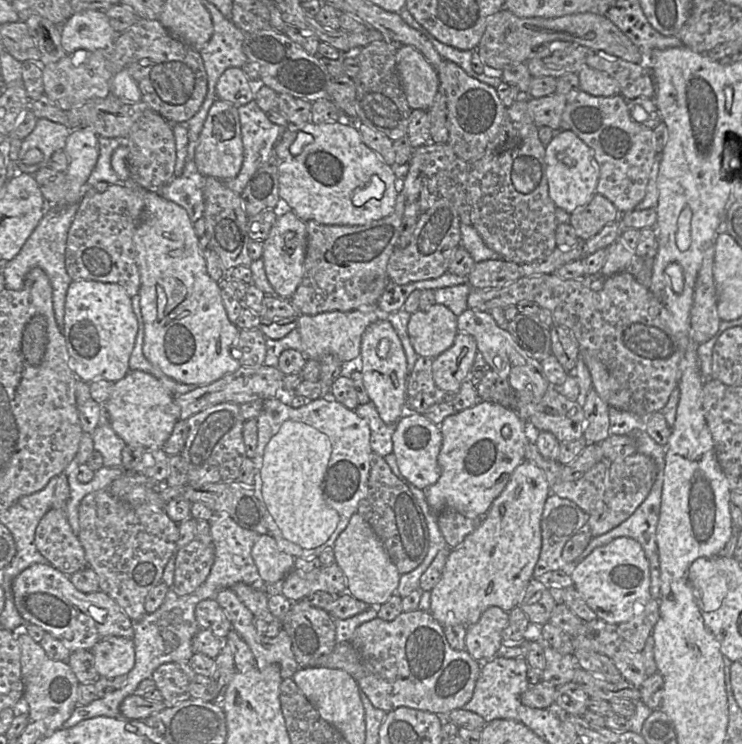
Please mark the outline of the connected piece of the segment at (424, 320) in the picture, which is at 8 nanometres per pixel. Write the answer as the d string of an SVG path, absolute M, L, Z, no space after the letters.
M435 304L428 310L418 310L411 314L407 331L416 354L424 358L434 359L453 345L458 333L457 317L446 306Z

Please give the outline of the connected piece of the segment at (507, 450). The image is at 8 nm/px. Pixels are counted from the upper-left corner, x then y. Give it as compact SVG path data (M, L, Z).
M479 401L473 407L448 416L439 428L442 434L438 455L441 475L434 485L425 490L428 506L435 515L445 509L453 509L468 518L482 519L505 488L514 470L525 461L530 428L514 411L486 401Z

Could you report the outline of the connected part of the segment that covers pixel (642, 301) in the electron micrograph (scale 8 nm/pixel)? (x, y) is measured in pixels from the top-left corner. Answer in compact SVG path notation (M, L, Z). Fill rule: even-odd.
M624 271L608 277L604 287L597 292L587 288L581 280L561 280L554 274L520 277L515 282L499 289L471 289L467 306L468 309L489 313L493 308L505 310L524 300L534 301L540 308L548 309L551 312L553 324L570 329L580 350L588 351L603 363L619 387L629 392L630 411L641 417L648 417L655 412L660 412L665 406L672 391L678 386L679 364L684 356L689 336L671 331L661 318L663 304L648 288L638 283L632 274Z

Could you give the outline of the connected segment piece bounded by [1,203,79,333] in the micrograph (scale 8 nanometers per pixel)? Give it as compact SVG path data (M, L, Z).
M79 203L68 206L49 207L27 239L19 253L7 263L2 263L2 274L5 278L5 288L10 290L20 290L24 285L25 276L33 268L41 268L48 276L52 286L52 301L54 317L59 329L63 333L65 325L65 302L69 285L73 281L67 273L65 266L65 251L68 231L78 210Z

